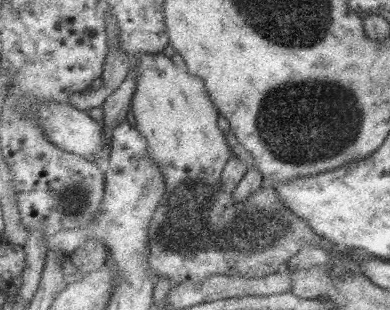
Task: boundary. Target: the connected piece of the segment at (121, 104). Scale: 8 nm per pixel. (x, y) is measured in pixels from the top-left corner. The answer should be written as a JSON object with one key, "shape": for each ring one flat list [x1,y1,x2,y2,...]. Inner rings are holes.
{"shape":[[131,66,131,71,125,77,125,80,104,100,100,106,102,110,102,139,104,145,96,150,90,157,91,163,103,161,108,159,110,154,110,142,112,139,112,132,116,126,119,126,127,116,127,110,130,109,130,98,134,91,134,78,136,72]]}

